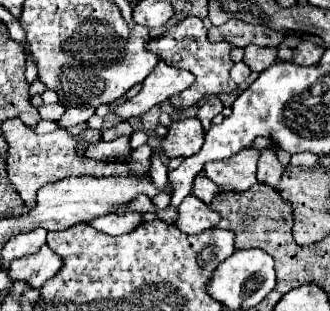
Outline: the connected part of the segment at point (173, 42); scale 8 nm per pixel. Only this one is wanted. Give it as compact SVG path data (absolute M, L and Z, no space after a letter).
M188 16L186 20L174 24L170 30L166 30L162 36L154 38L148 42L148 50L158 54L160 60L164 60L168 66L174 66L174 68L182 68L182 70L188 70L196 76L196 82L186 88L184 92L172 96L170 100L170 106L178 112L198 104L202 98L206 96L218 96L218 94L230 94L238 88L236 82L232 82L230 78L230 68L234 66L234 62L230 60L230 50L232 46L228 42L218 42L218 44L210 44L208 38L206 38L206 28L202 24L200 18L196 16Z

